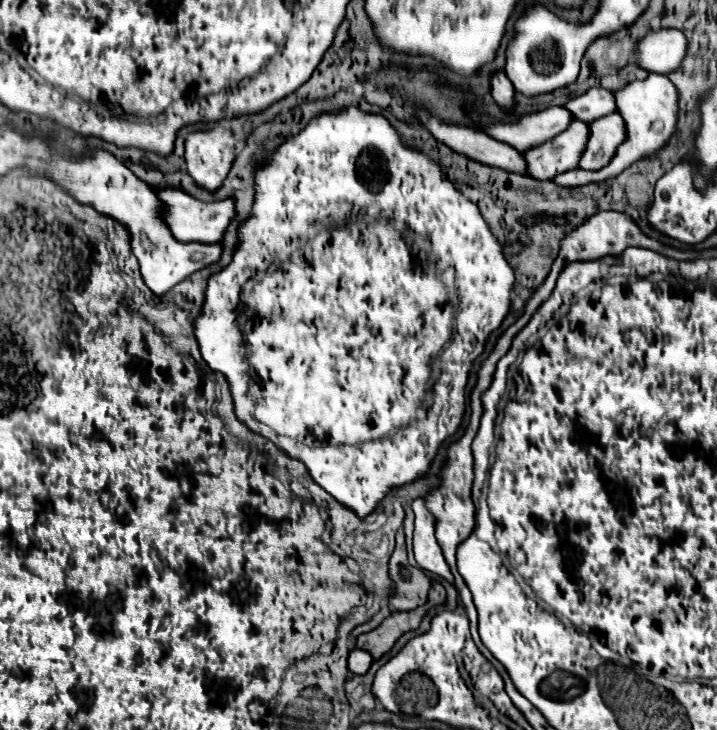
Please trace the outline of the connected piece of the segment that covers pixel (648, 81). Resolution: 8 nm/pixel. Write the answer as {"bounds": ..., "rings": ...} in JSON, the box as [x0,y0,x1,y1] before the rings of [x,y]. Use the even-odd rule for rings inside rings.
{"bounds":[554,73,680,187],"rings":[[[650,73],[644,81],[628,83],[626,87],[616,91],[616,105],[618,105],[618,111],[620,111],[620,115],[624,115],[624,121],[628,125],[624,145],[618,147],[616,155],[612,157],[612,161],[606,167],[602,167],[598,171],[586,171],[586,169],[564,171],[554,179],[558,185],[578,187],[578,185],[586,185],[592,181],[604,181],[604,179],[616,177],[632,163],[658,153],[668,143],[668,139],[676,133],[676,127],[678,127],[676,119],[678,119],[678,111],[680,111],[678,109],[678,91],[676,91],[676,85],[668,79],[668,75]]]}

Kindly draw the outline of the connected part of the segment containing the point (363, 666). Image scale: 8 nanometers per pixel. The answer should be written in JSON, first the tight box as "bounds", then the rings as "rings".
{"bounds":[348,647,372,675],"rings":[[[356,647],[356,649],[350,651],[348,669],[350,669],[352,673],[358,673],[358,675],[366,673],[368,667],[370,667],[370,663],[372,663],[372,655],[370,655],[368,651],[360,651],[360,647]]]}

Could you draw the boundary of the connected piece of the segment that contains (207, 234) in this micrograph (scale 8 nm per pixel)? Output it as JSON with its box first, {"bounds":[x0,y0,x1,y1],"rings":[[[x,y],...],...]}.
{"bounds":[160,189,236,243],"rings":[[[160,189],[160,197],[166,205],[168,225],[172,227],[172,233],[176,233],[176,239],[180,241],[200,241],[200,243],[218,243],[224,239],[224,233],[232,219],[236,217],[236,199],[228,197],[224,201],[212,201],[202,203],[190,195],[186,195],[180,189]]]}

